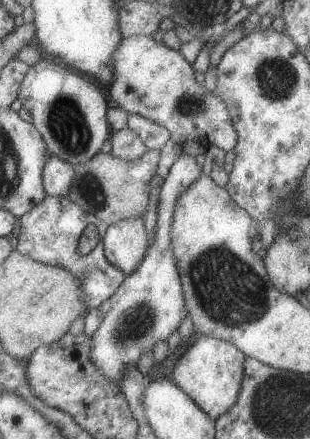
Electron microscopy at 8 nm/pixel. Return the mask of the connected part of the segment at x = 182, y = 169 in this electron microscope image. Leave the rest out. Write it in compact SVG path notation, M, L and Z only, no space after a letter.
M181 154L171 165L161 181L154 237L144 258L131 274L124 277L113 295L96 307L101 322L90 337L92 347L88 356L112 384L118 385L128 366L136 367L135 363L139 357L143 353L151 353L157 341L166 341L167 335L171 335L188 315L179 272L172 254L170 233L172 215L179 196L196 182L200 175L200 167L196 165L193 157L186 154Z

